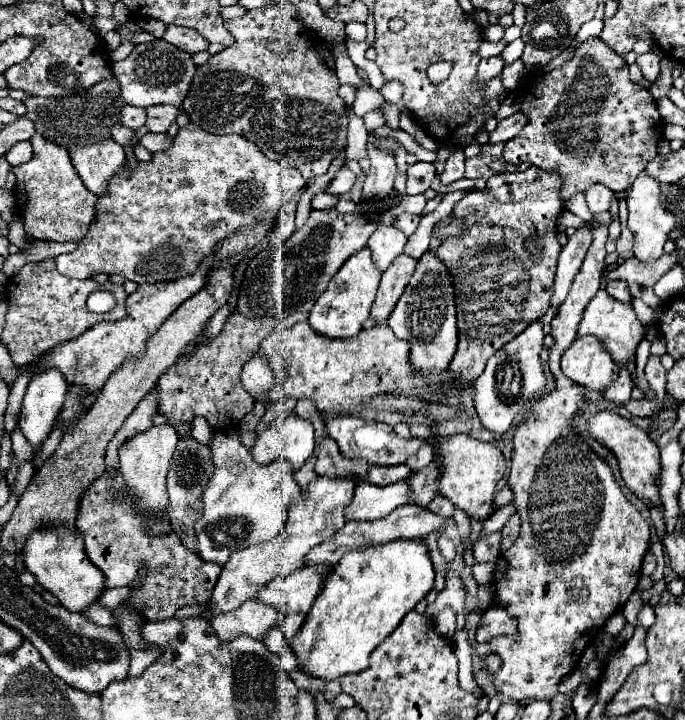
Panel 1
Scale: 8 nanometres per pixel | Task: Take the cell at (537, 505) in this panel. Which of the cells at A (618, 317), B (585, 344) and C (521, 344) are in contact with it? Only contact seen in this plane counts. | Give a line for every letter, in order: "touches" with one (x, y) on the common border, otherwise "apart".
A: touches (583, 311)
B: touches (565, 374)
C: touches (536, 400)

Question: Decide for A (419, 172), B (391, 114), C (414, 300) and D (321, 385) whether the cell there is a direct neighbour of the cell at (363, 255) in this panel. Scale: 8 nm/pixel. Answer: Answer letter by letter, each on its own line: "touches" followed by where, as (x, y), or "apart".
A: apart
B: apart
C: apart
D: touches (331, 337)

